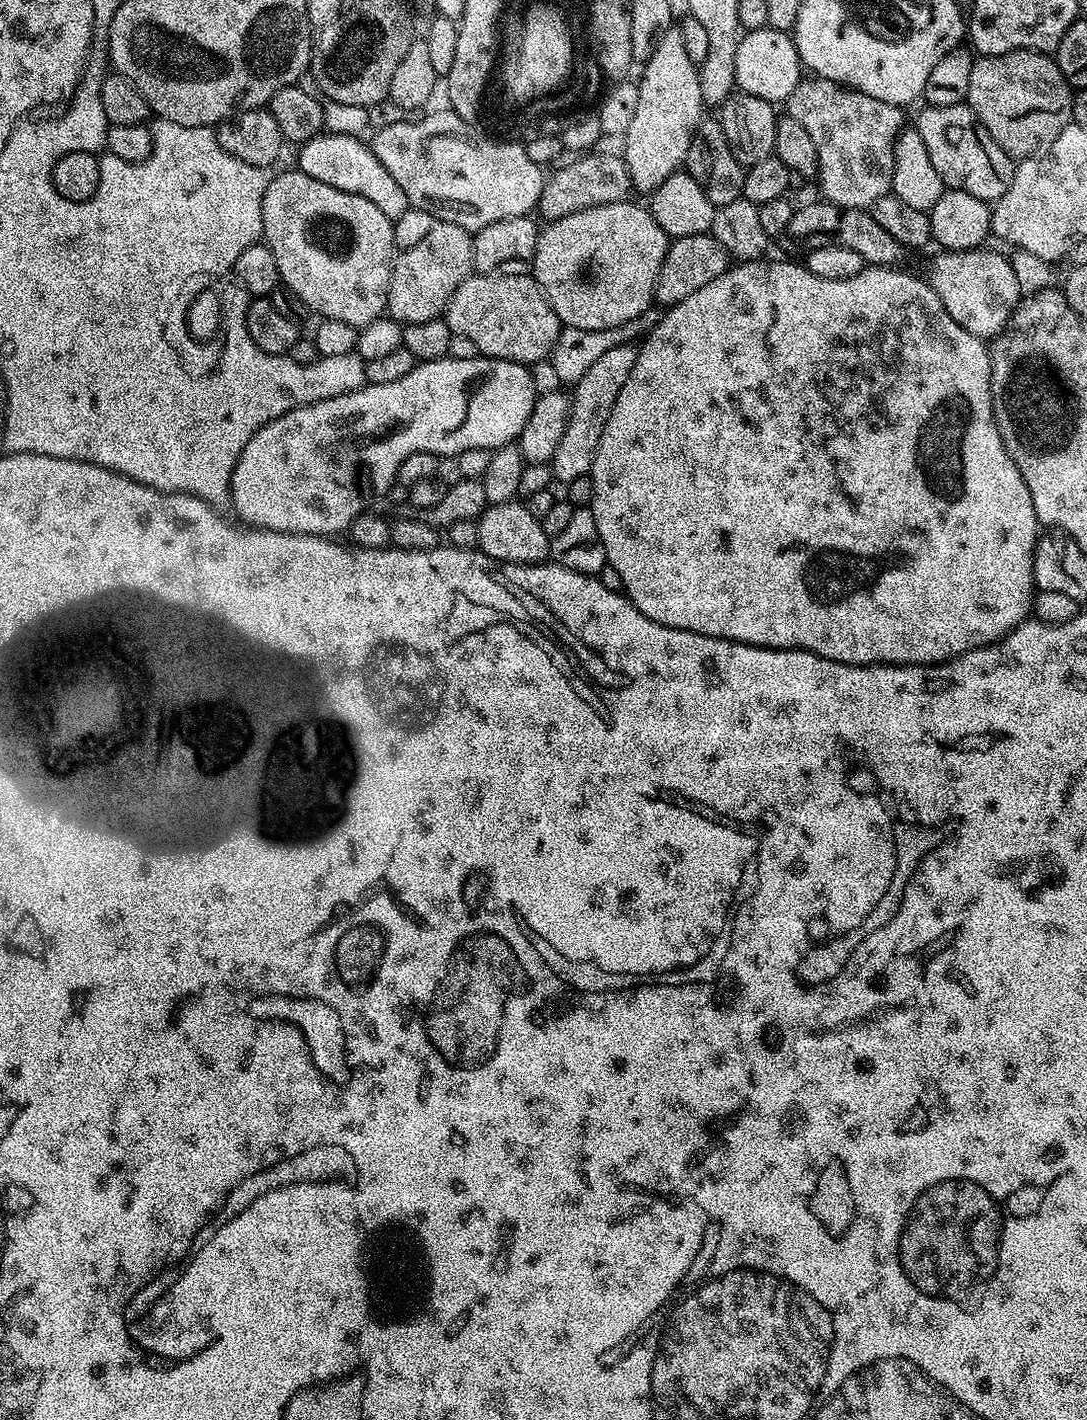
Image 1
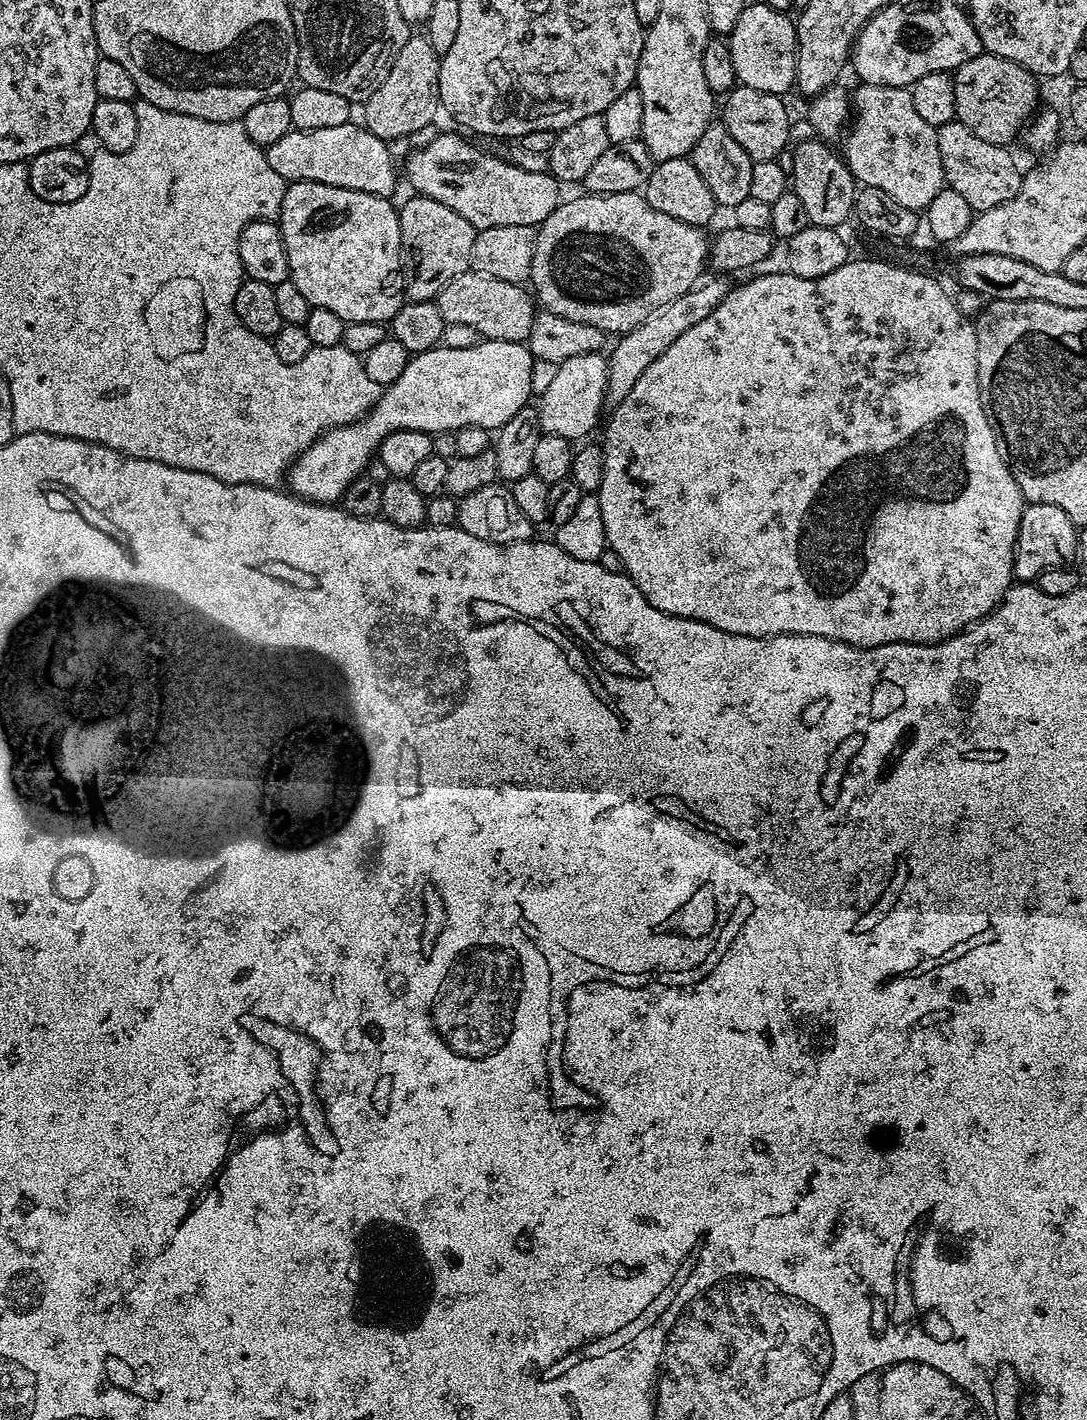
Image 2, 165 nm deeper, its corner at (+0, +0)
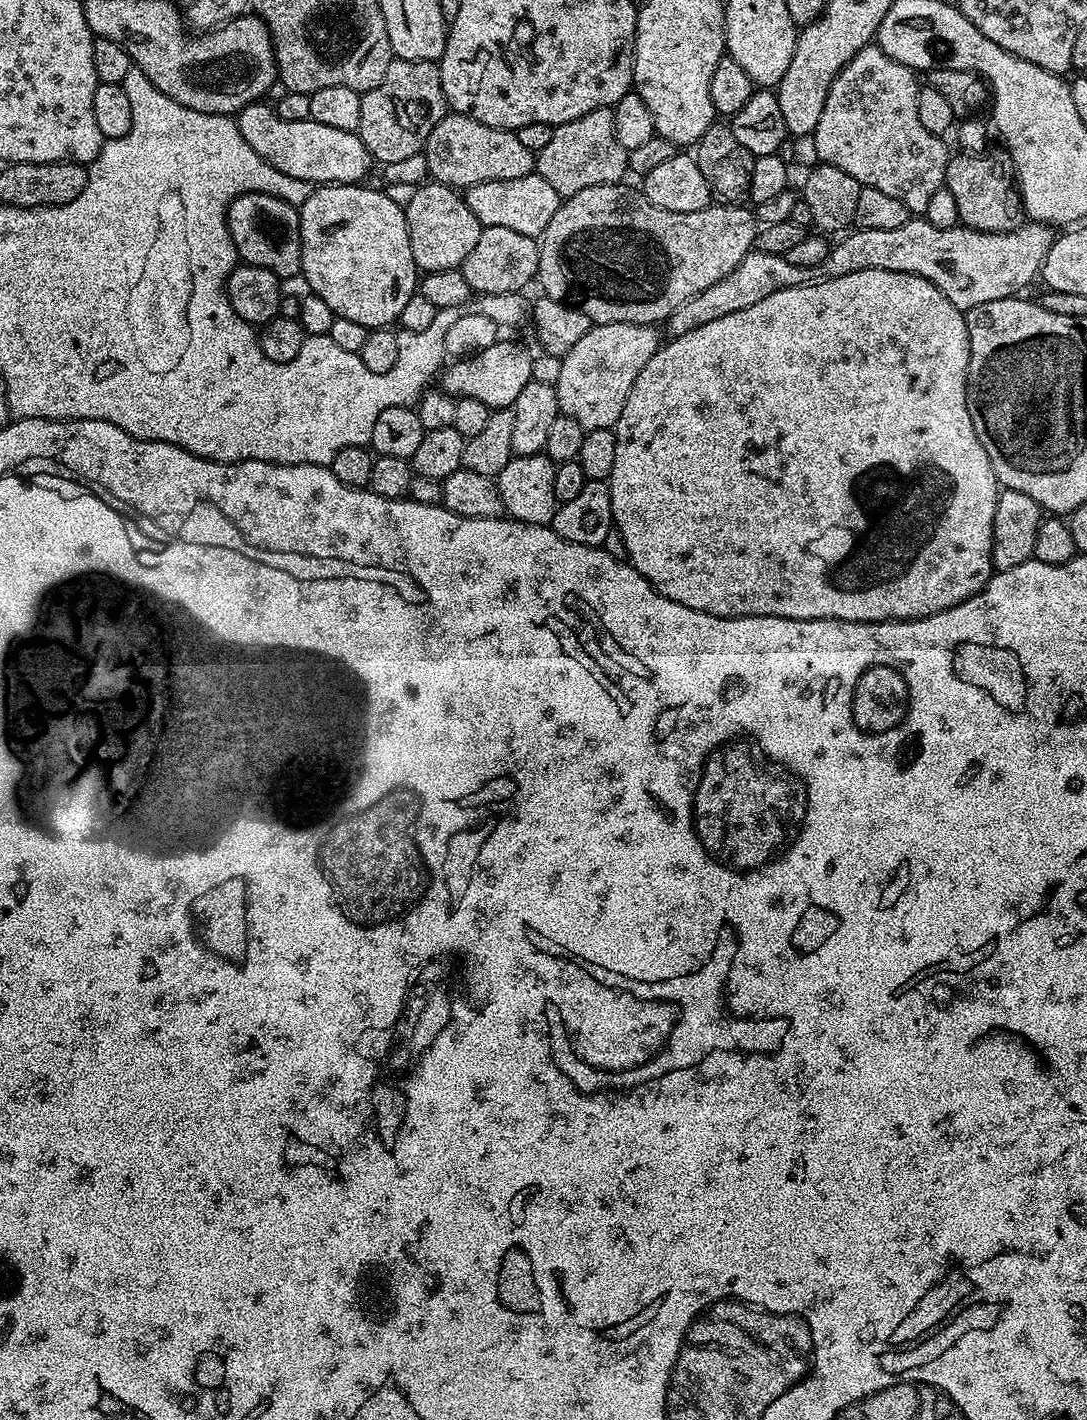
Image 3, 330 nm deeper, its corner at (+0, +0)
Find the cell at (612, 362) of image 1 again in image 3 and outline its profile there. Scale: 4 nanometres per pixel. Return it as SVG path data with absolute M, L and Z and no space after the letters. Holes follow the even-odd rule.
M909 218L894 230L856 228L841 235L837 239L840 241L829 247L826 258L813 268L794 266L787 256L753 250L746 254L741 264L734 266L730 274L726 274L726 278L718 278L714 286L682 302L666 321L667 335L681 336L690 330L698 330L698 326L706 326L706 322L714 322L714 318L747 310L762 302L762 298L778 294L778 290L842 278L842 274L858 274L858 270L894 270L921 276L938 286L954 306L967 310L982 306L982 302L998 302L998 298L1023 293L1023 288L1039 277L1053 239L1054 232L1049 225L1035 222L1021 223L1012 232L979 232L963 226L939 228L930 226L930 222L923 218Z

